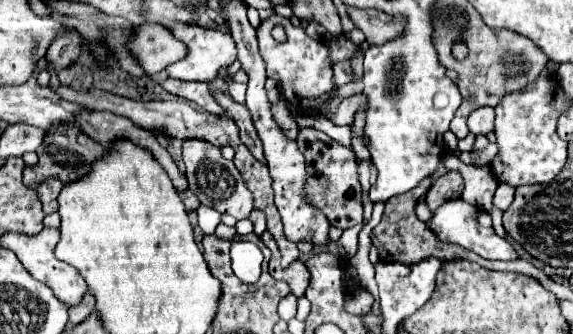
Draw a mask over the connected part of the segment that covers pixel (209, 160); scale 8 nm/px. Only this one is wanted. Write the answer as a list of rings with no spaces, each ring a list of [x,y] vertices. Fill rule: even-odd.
[[[184,140],[184,164],[188,188],[204,206],[210,206],[222,214],[230,214],[236,220],[244,220],[250,216],[250,212],[254,210],[254,198],[250,196],[250,190],[246,188],[234,162],[222,158],[220,148],[204,140]]]

